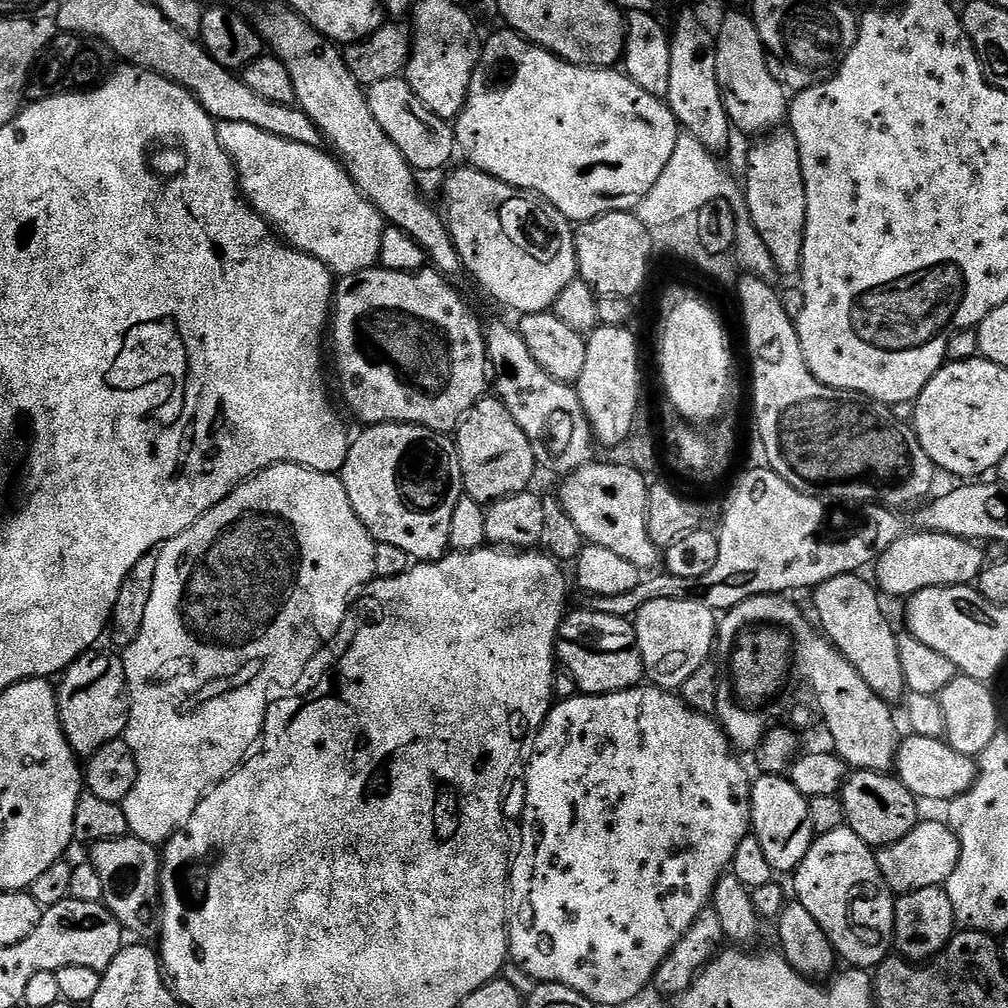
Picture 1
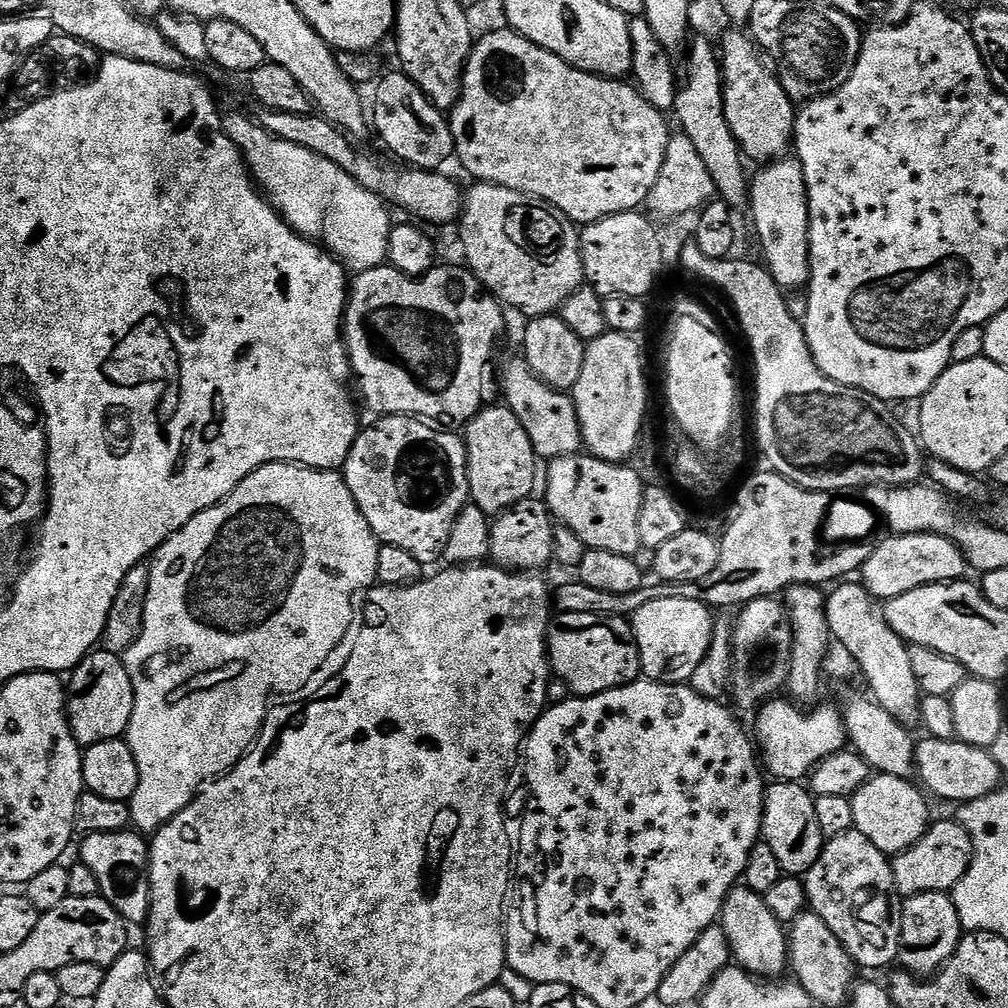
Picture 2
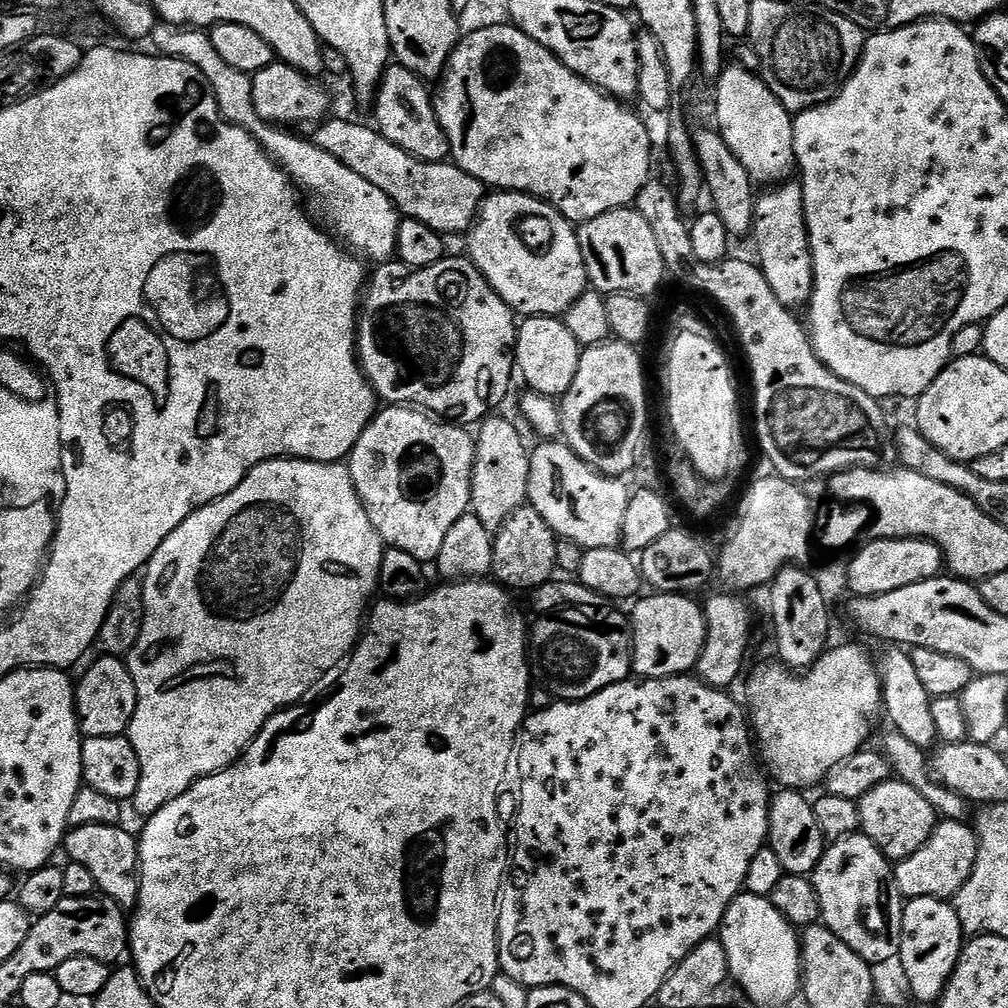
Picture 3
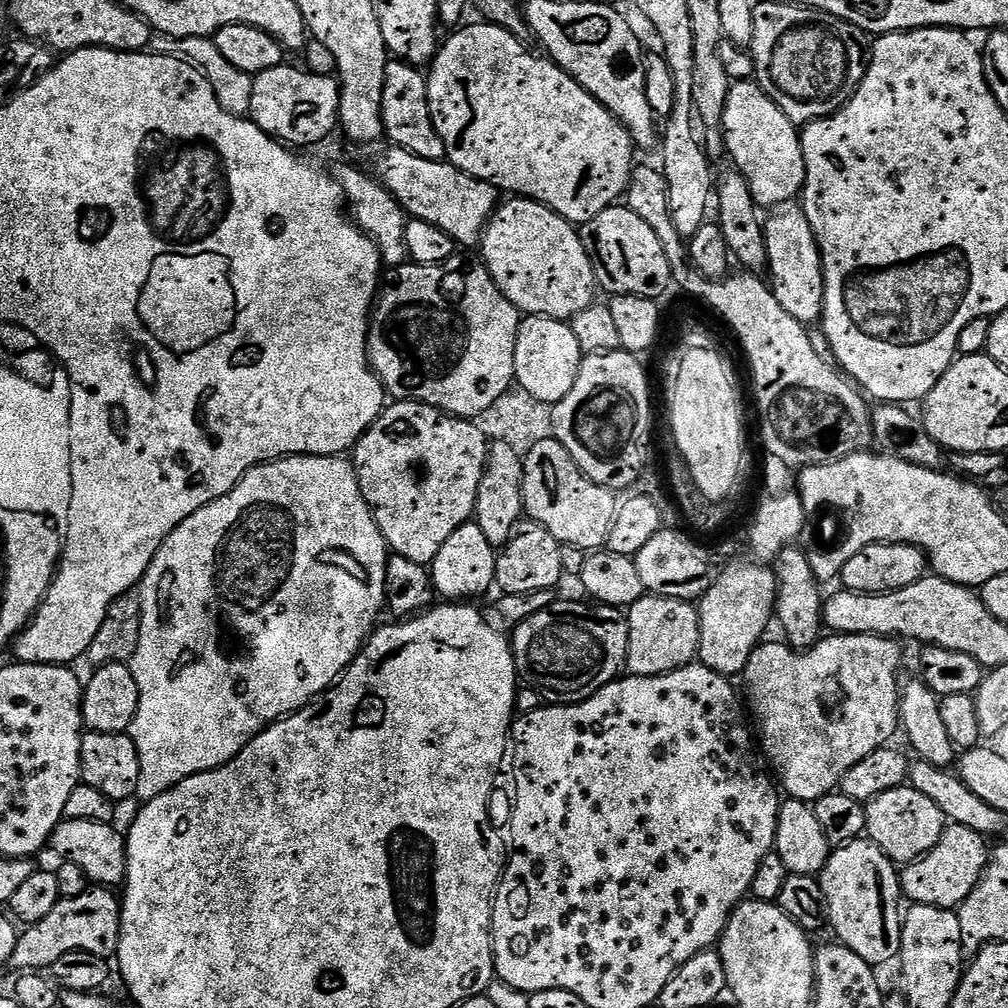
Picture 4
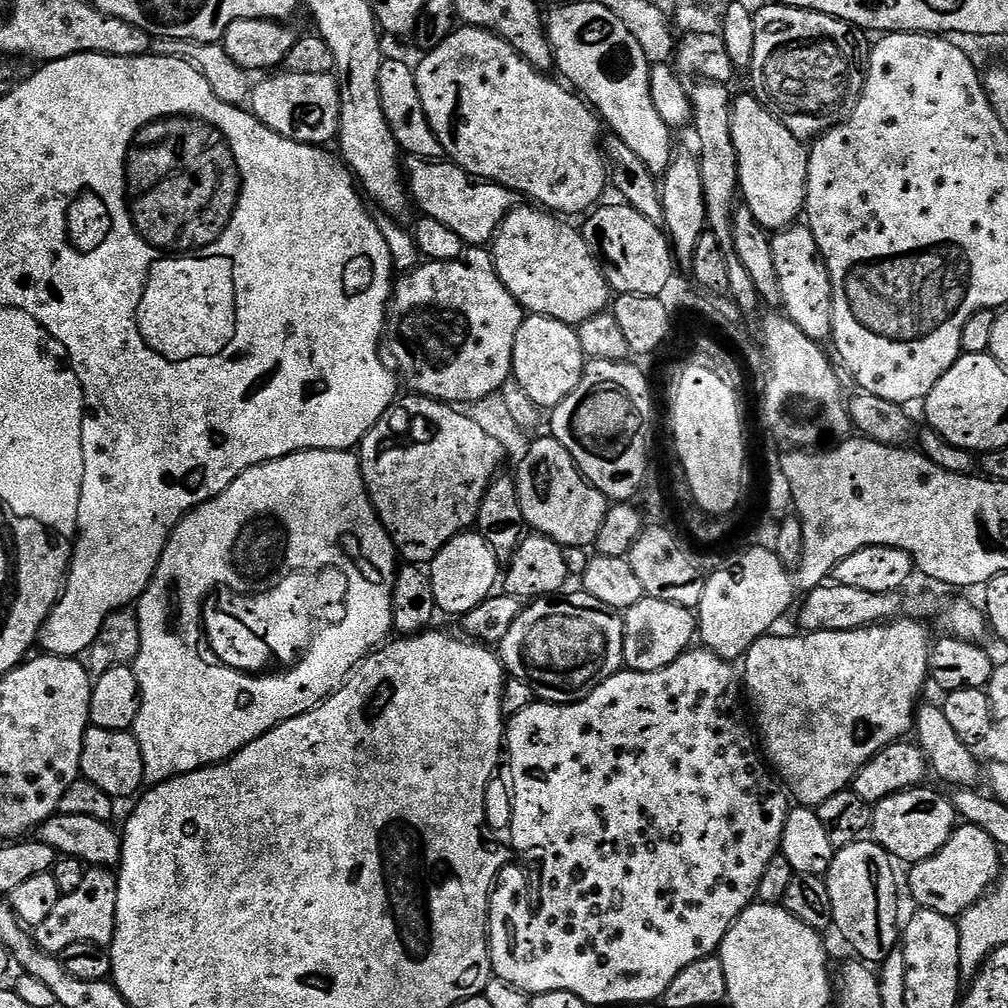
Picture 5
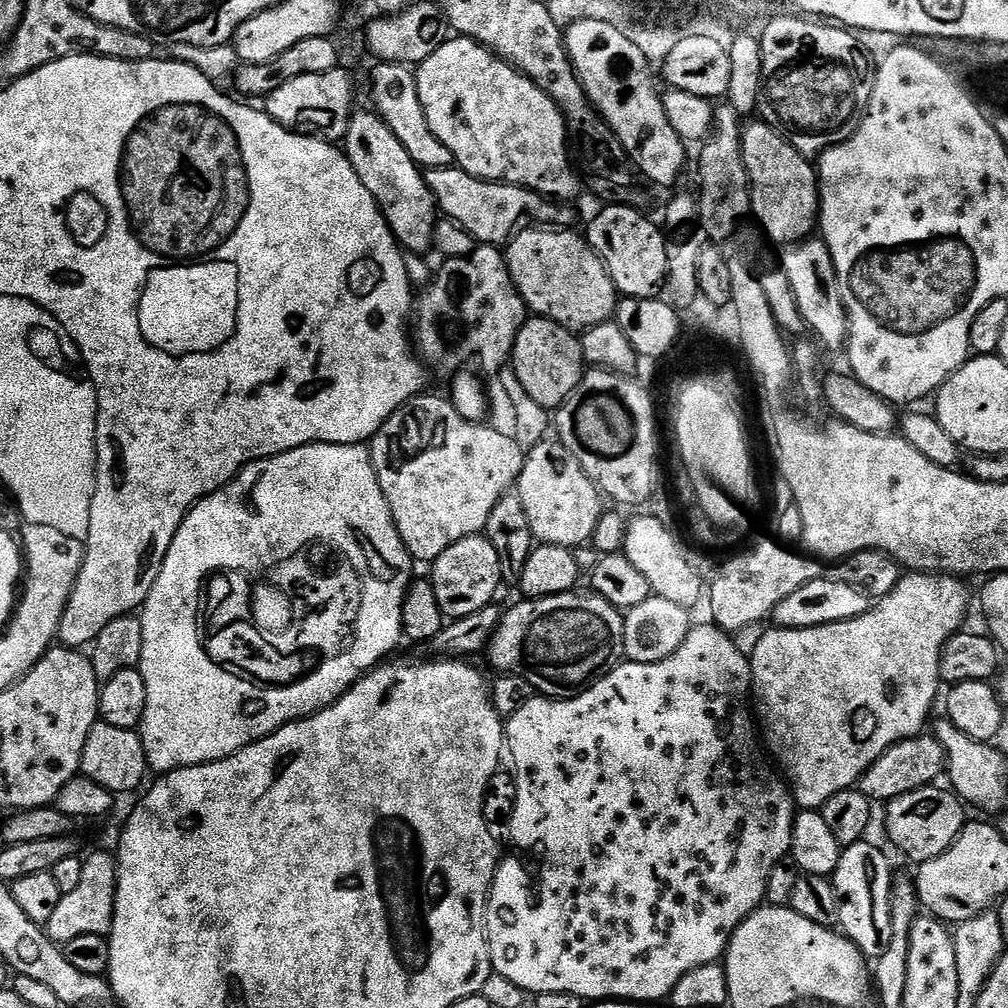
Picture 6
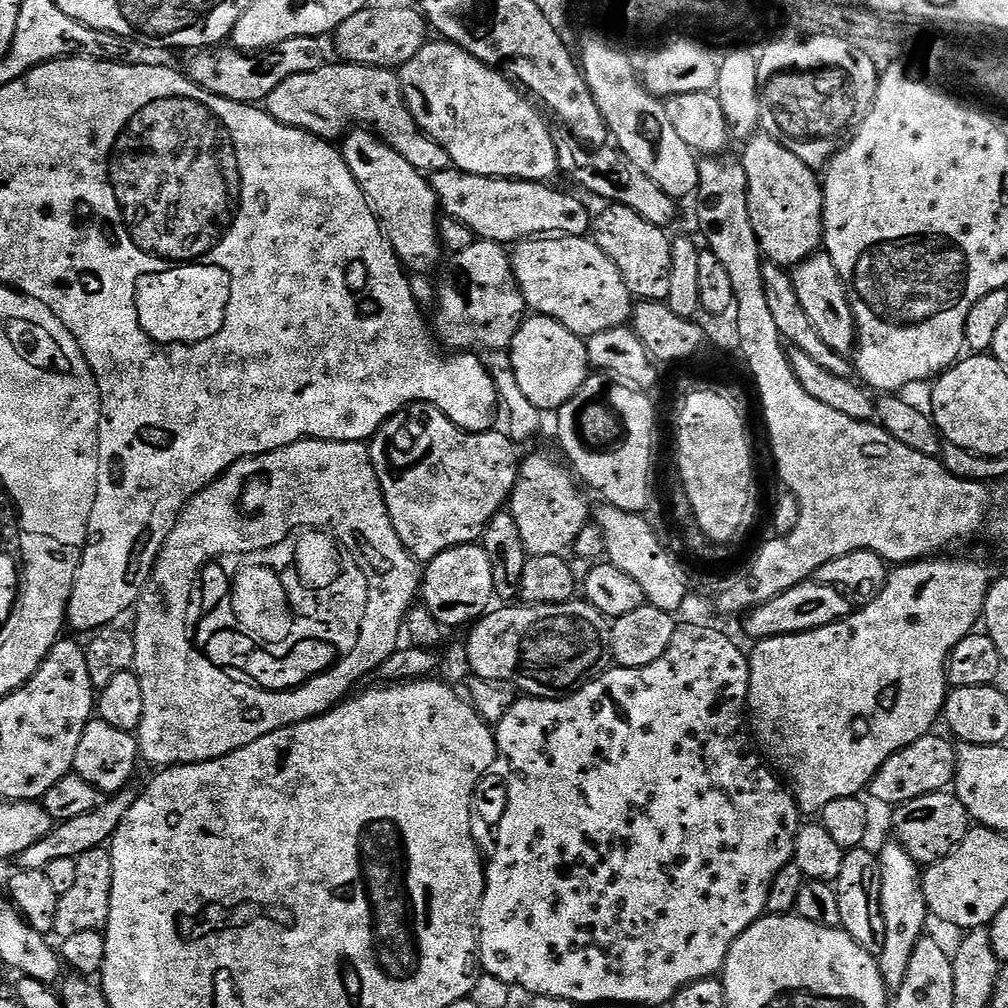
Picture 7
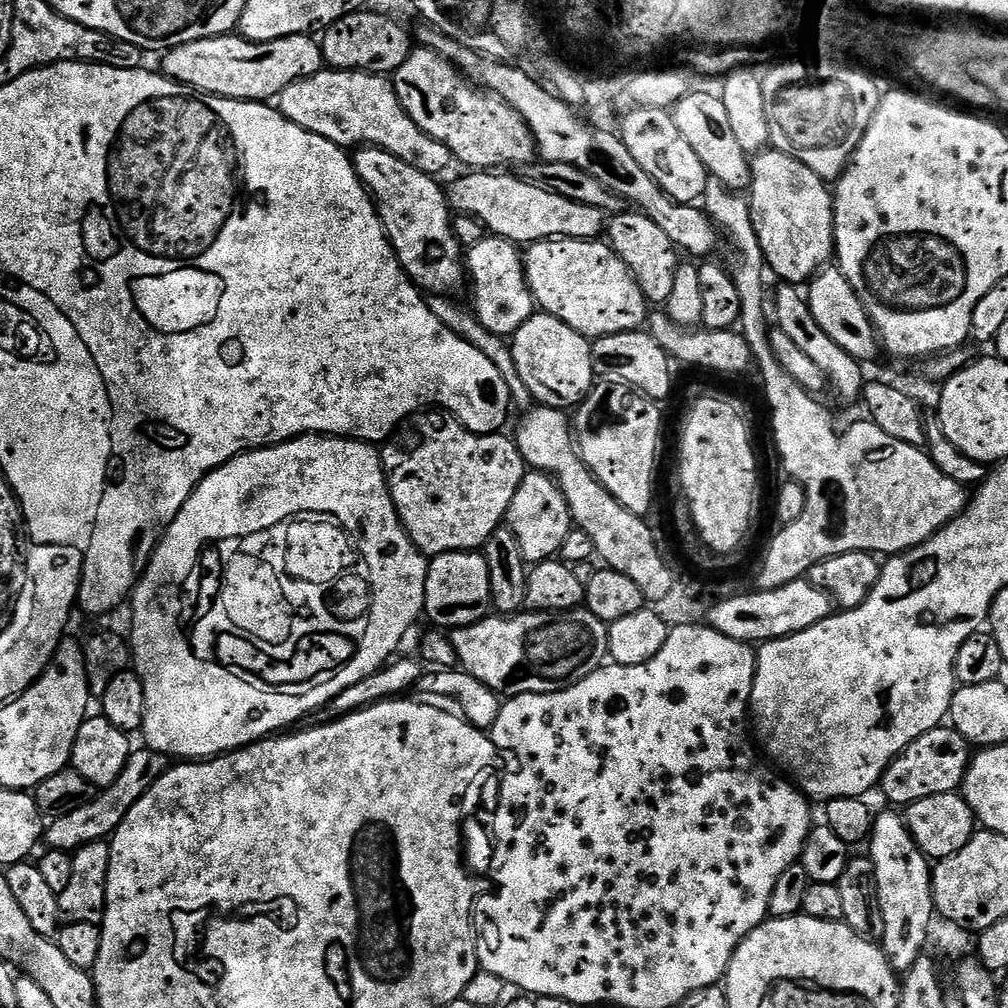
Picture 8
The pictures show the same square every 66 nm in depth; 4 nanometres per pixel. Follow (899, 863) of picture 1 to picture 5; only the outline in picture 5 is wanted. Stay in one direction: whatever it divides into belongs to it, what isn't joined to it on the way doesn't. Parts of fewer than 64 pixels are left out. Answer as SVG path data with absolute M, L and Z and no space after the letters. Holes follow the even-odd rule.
M961 823L950 834L946 846L942 846L942 850L938 850L938 854L934 854L925 860L919 860L917 864L911 865L907 869L908 892L917 900L917 905L920 908L959 918L966 909L974 906L974 902L981 900L1000 879L1002 875L1000 856L1002 856L1001 848L994 842L994 838L990 838L990 834L986 834L986 830L982 830L973 824Z

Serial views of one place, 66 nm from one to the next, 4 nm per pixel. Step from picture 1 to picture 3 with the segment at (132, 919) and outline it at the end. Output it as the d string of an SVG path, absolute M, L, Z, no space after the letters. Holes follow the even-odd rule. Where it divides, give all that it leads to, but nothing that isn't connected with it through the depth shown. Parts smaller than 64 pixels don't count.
M78 826L71 829L64 838L63 851L68 851L67 859L78 866L86 866L94 877L97 889L107 899L125 910L135 909L140 893L140 846L124 826Z

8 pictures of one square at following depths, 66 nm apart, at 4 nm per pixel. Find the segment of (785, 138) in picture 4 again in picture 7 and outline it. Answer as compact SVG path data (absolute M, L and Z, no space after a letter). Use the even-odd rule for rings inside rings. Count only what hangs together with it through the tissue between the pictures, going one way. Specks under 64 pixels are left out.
M757 134L747 141L748 148L742 155L742 163L748 175L748 201L750 222L760 243L765 261L779 264L785 270L795 269L810 256L817 255L824 243L824 189L817 173L802 158L794 158L786 146L779 144L773 136Z

